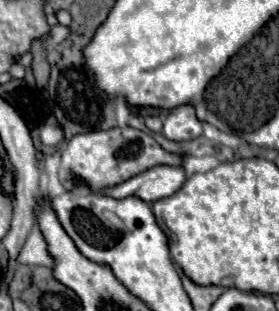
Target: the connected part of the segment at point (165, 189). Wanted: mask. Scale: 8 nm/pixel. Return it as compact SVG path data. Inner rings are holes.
M158 165L152 167L112 189L106 189L106 195L112 195L116 199L124 199L128 195L136 195L144 199L146 203L152 203L162 197L174 195L182 183L186 181L184 167L170 167L170 165Z

